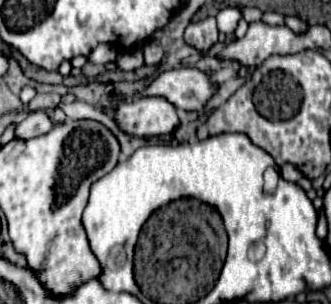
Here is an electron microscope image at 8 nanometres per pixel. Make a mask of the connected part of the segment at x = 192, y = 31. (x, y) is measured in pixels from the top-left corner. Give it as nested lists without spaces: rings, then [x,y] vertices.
[[[206,18],[202,22],[192,22],[184,32],[184,42],[198,50],[208,50],[218,40],[216,18]]]

